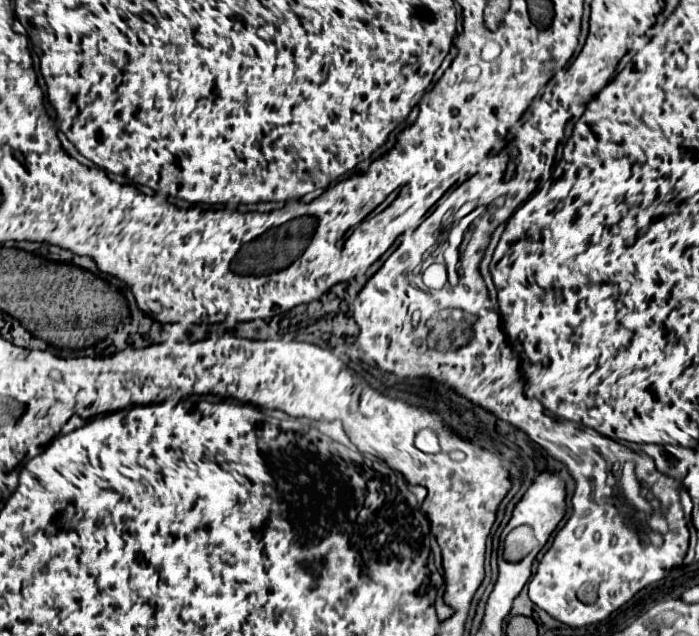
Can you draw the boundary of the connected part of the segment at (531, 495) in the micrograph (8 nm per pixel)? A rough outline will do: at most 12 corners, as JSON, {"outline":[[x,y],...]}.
{"outline":[[541,473],[505,531],[531,525],[547,543],[565,515],[565,487]]}

